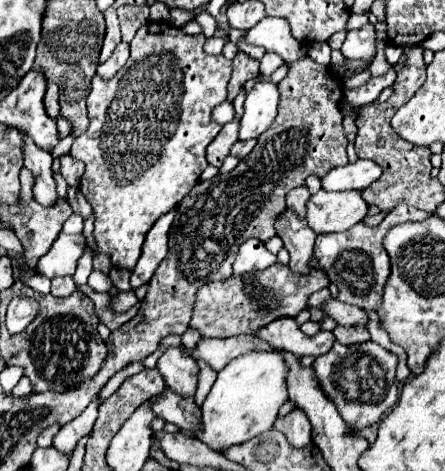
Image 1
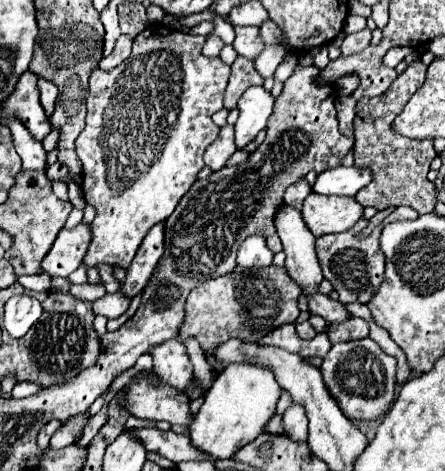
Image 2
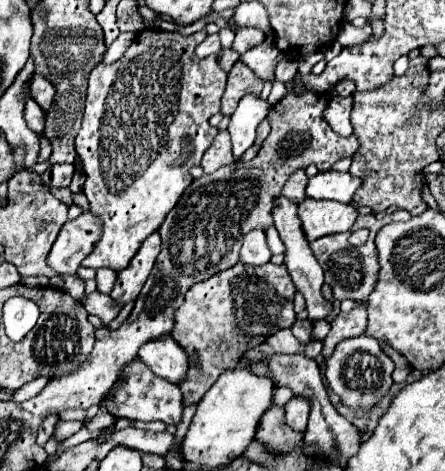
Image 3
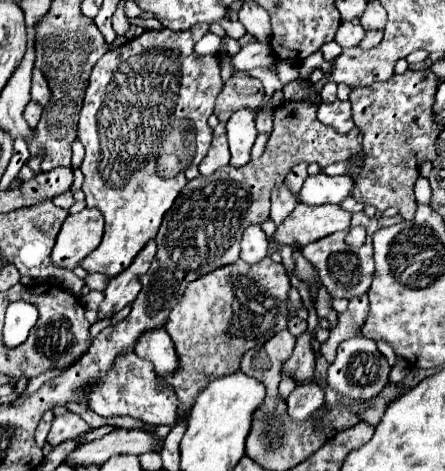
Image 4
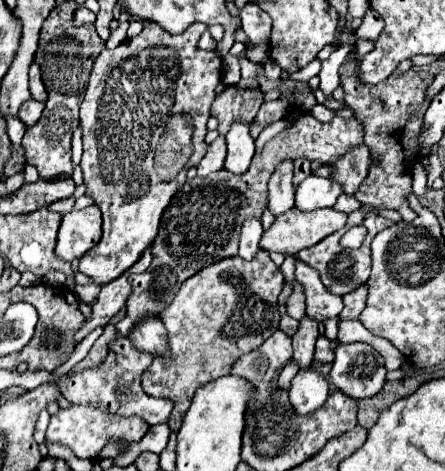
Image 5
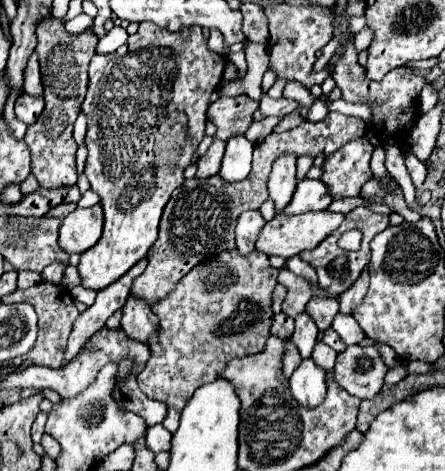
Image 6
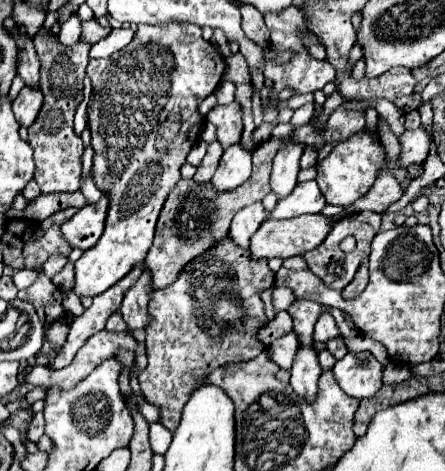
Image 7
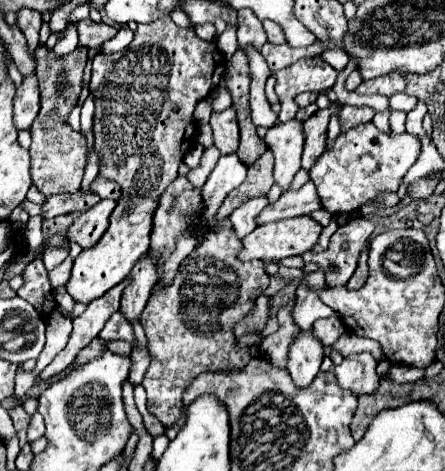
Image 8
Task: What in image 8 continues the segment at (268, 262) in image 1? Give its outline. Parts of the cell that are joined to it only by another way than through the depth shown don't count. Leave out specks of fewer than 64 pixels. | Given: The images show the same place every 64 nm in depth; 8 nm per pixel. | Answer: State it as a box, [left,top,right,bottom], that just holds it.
[230,196,268,240]

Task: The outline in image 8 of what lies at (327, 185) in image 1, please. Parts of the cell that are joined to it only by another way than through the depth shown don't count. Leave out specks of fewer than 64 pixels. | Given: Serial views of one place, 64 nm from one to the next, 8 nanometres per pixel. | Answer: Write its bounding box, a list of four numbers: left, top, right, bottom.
[258,182,322,224]

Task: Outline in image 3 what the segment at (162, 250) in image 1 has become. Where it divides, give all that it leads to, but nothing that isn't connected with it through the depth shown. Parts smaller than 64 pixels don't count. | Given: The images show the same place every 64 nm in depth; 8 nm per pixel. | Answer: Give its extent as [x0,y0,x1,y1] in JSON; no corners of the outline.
[110,230,160,304]

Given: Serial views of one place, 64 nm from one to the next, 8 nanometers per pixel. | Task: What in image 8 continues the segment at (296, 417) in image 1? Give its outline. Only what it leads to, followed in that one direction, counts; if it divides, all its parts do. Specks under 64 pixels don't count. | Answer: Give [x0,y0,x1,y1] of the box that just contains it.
[288,332,324,388]

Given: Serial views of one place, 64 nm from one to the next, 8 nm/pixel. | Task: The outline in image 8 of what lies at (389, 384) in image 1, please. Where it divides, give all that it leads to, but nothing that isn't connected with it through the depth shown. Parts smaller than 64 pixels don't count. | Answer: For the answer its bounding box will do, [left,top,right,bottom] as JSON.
[334,354,380,394]

